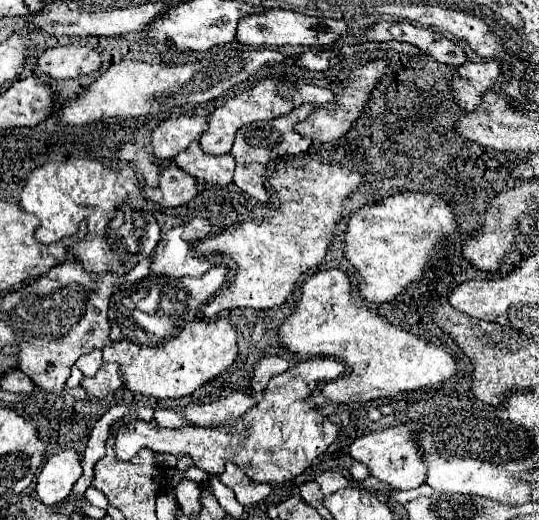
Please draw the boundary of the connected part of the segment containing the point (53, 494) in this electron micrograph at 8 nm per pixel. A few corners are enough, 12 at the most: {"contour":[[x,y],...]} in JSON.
{"contour":[[73,448],[51,456],[37,476],[37,496],[57,504],[81,478]]}

